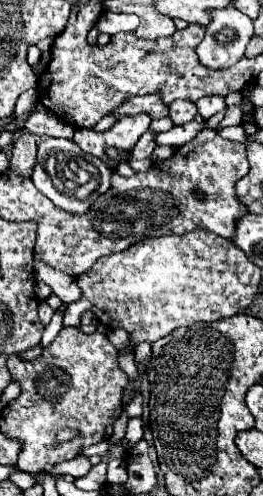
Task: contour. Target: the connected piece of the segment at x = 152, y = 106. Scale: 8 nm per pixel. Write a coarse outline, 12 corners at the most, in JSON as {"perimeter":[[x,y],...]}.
{"perimeter":[[159,93],[127,99],[113,113],[169,115]]}

